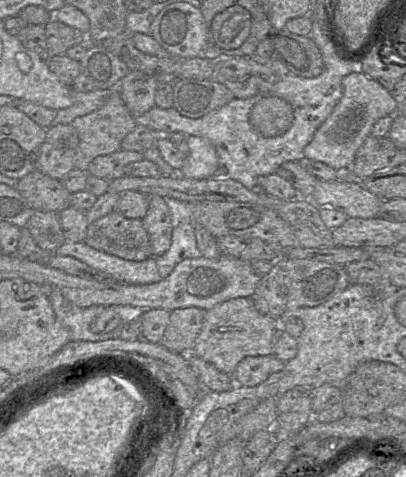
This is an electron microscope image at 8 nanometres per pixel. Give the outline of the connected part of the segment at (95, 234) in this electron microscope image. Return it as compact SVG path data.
M116 210L89 223L84 242L124 260L142 261L152 257L142 220L127 218Z

